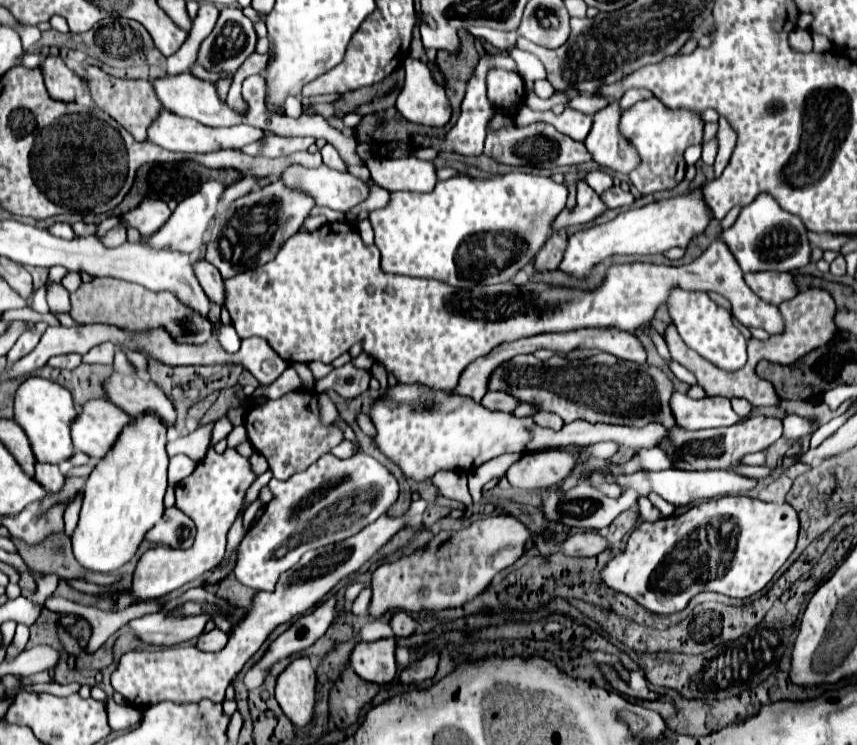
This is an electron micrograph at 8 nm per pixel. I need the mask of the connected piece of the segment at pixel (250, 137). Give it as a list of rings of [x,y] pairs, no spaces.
[[[162,112],[160,118],[148,128],[148,140],[152,144],[158,144],[170,152],[182,152],[182,154],[196,154],[196,152],[218,152],[218,150],[238,150],[246,144],[252,144],[262,138],[264,132],[258,128],[238,126],[238,128],[208,128],[194,120],[184,120],[172,112]]]

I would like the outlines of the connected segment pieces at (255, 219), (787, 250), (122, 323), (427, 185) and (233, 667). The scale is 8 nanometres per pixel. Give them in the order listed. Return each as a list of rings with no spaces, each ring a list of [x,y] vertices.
[[[282,180],[272,182],[260,190],[234,200],[230,208],[216,216],[212,232],[208,236],[206,260],[214,264],[222,278],[232,278],[240,272],[248,272],[260,264],[260,254],[264,252],[264,264],[272,260],[282,244],[294,236],[302,222],[310,216],[310,210],[316,206],[314,198],[308,192],[288,188]]]
[[[758,196],[752,204],[744,206],[734,226],[720,232],[716,240],[722,240],[730,248],[742,272],[792,272],[810,262],[810,244],[804,224],[790,212],[778,208],[770,196]]]
[[[94,278],[70,294],[70,300],[70,316],[80,324],[112,324],[130,332],[164,328],[178,344],[204,344],[212,336],[210,322],[200,312],[184,306],[172,292],[152,292],[140,284],[116,278]]]
[[[370,158],[366,162],[372,182],[388,192],[432,192],[436,186],[436,172],[432,162],[418,158],[382,160]]]
[[[424,500],[412,502],[408,512],[402,516],[380,516],[376,522],[360,530],[356,536],[350,536],[340,544],[318,548],[316,552],[306,552],[300,564],[296,564],[296,568],[290,568],[288,572],[284,572],[284,576],[280,576],[280,586],[276,586],[276,592],[260,592],[254,598],[248,616],[244,618],[244,622],[236,624],[234,634],[228,638],[226,648],[220,652],[200,652],[196,646],[172,646],[160,650],[126,652],[120,658],[118,668],[112,672],[114,692],[122,694],[128,706],[140,710],[146,710],[148,706],[154,706],[162,700],[174,698],[186,698],[188,702],[208,698],[212,702],[222,704],[226,688],[244,668],[244,664],[254,656],[254,652],[258,652],[260,646],[268,640],[272,630],[310,612],[324,598],[324,594],[328,594],[342,578],[358,572],[384,544],[388,544],[404,526],[408,526],[408,522],[414,516],[422,516],[424,510]]]

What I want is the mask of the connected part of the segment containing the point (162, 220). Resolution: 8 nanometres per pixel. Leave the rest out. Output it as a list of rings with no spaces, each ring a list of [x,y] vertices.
[[[144,200],[140,208],[128,212],[128,216],[122,216],[120,222],[124,226],[132,226],[140,230],[142,236],[152,236],[156,230],[160,230],[166,222],[172,210],[162,200]]]

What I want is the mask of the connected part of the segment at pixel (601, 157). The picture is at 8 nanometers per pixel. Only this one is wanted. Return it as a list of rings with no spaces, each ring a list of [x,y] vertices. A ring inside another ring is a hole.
[[[616,102],[596,112],[592,130],[584,144],[598,166],[610,168],[620,174],[630,174],[636,166],[636,150],[620,136],[618,120],[620,106]]]

